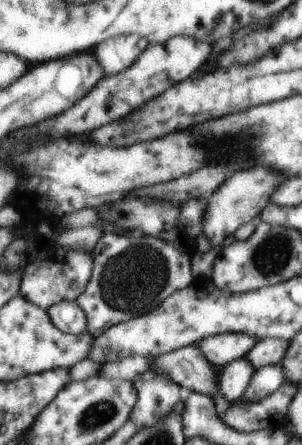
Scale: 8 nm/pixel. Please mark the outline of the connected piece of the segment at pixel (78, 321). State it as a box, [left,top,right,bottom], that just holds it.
[48,301,89,335]

